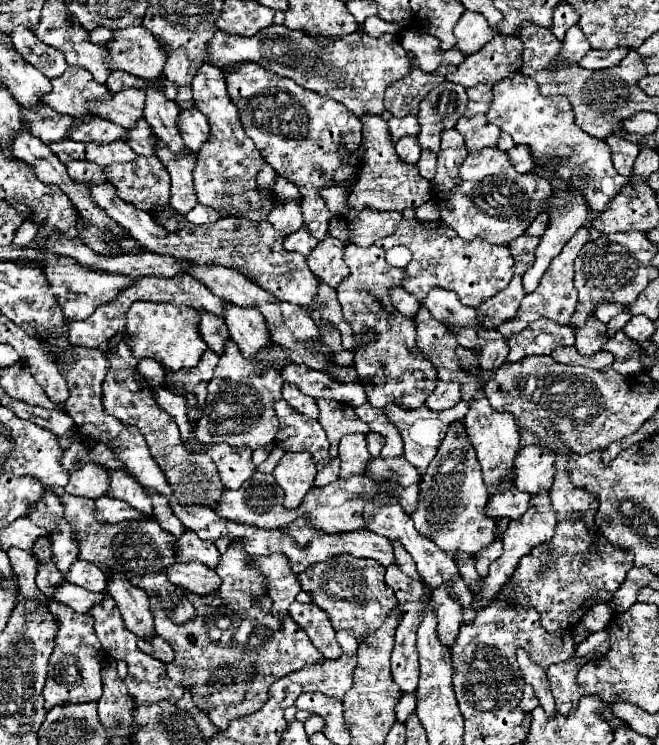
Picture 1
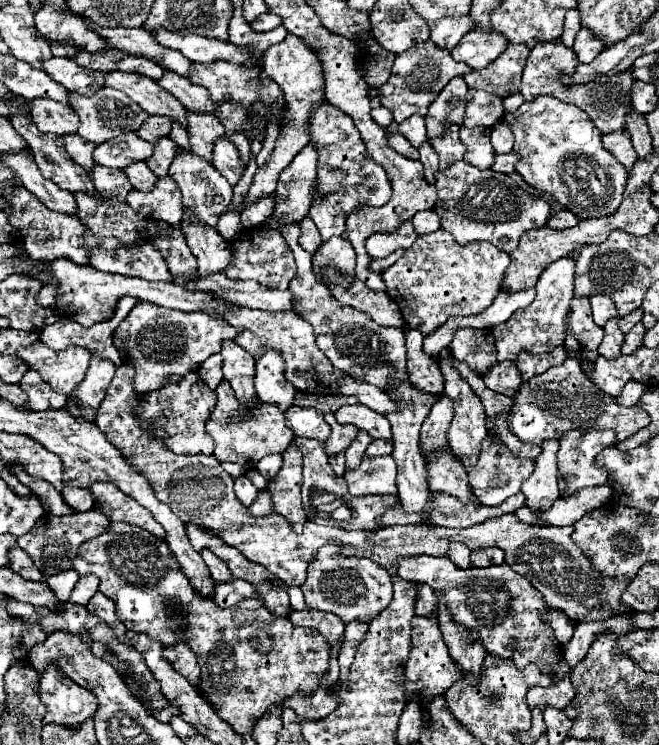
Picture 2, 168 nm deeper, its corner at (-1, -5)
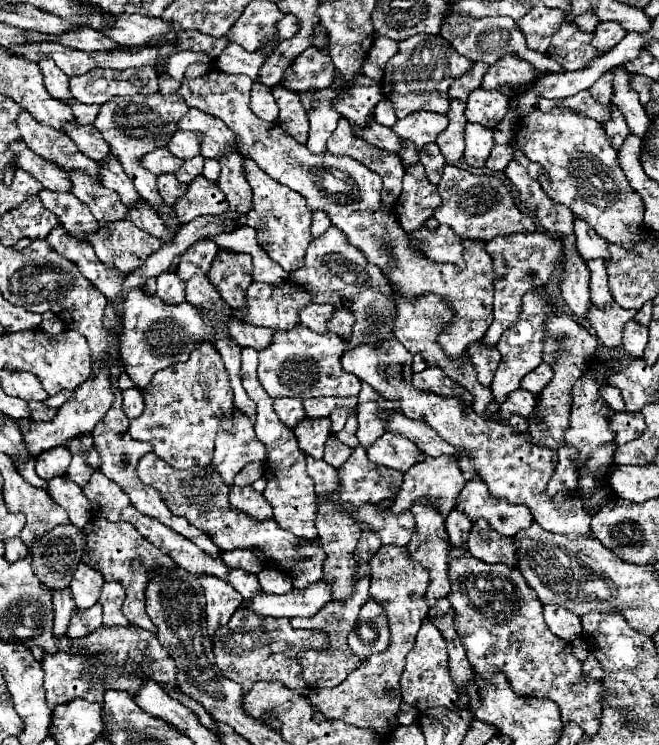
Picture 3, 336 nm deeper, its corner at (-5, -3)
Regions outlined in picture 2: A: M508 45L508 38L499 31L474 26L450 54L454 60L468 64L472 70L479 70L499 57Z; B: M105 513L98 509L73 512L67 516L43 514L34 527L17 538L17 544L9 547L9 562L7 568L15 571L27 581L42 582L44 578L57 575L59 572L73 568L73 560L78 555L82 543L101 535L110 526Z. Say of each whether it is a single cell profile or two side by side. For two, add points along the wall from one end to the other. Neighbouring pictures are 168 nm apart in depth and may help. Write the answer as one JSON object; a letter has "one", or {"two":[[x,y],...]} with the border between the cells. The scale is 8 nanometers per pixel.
{"A":"one","B":{"two":[[16,544],[27,554],[43,578]]}}

